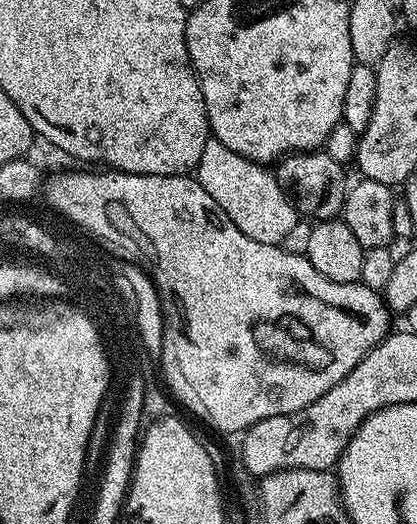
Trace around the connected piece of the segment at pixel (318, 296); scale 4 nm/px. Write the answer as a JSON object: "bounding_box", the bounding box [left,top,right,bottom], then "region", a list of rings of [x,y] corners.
{"bounding_box":[42,168,390,434],"region":[[[76,168],[69,174],[56,174],[52,179],[45,181],[42,186],[42,194],[48,197],[48,202],[64,218],[69,218],[76,226],[81,226],[92,238],[97,238],[100,242],[108,245],[107,253],[113,259],[120,259],[130,262],[141,268],[151,278],[162,303],[163,335],[161,342],[161,354],[158,363],[164,369],[164,378],[167,389],[171,397],[177,403],[180,402],[196,418],[201,418],[212,430],[217,430],[220,434],[236,434],[248,431],[251,426],[258,424],[258,420],[266,420],[270,416],[282,416],[283,414],[293,414],[318,400],[318,396],[326,396],[334,384],[338,384],[352,373],[363,358],[373,350],[383,338],[388,337],[390,327],[388,327],[388,317],[390,311],[385,304],[379,289],[371,290],[364,286],[363,281],[359,282],[331,282],[310,264],[306,256],[295,255],[283,250],[280,244],[262,244],[258,240],[250,240],[218,208],[218,200],[202,188],[202,184],[196,181],[195,177],[187,174],[175,174],[174,176],[150,176],[149,174],[122,174],[119,172],[103,172],[104,174],[87,174],[87,169]]]}

